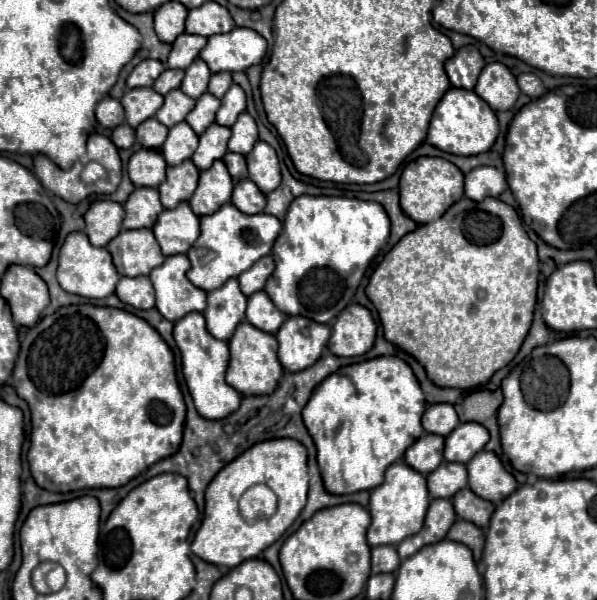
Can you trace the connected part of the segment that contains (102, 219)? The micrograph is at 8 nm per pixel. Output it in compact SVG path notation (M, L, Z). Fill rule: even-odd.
M102 200L92 202L86 216L86 236L94 246L106 246L112 238L118 236L124 220L124 208L118 202Z

